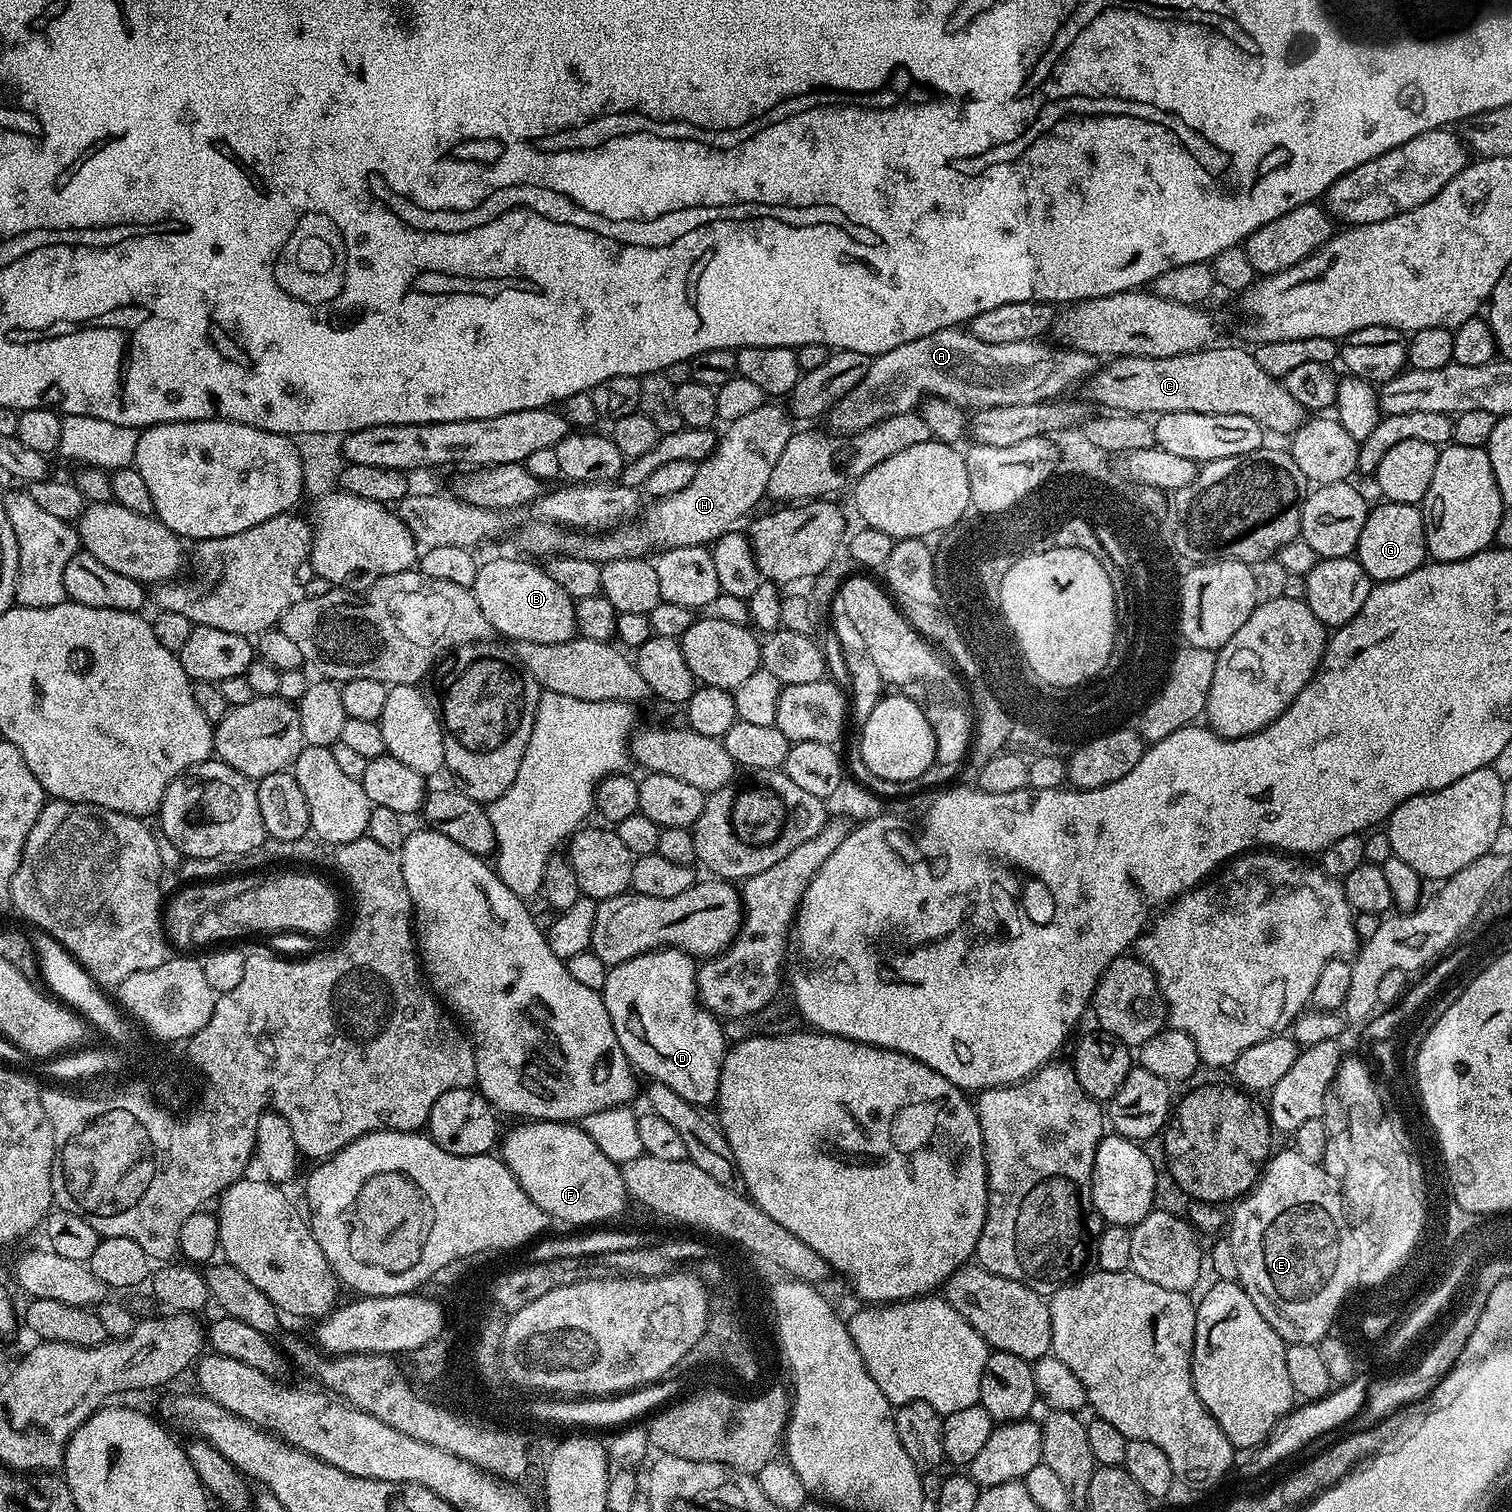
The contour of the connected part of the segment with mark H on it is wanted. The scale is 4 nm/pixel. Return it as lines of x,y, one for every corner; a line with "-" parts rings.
766,402
754,414
746,414
746,418
738,418
727,425
728,433
720,440
720,445
712,452
712,457
705,464
701,463
694,474
694,480
684,490
676,494
659,497
641,514
628,528
628,536
612,536
609,540
596,540
592,544
591,555
597,561
607,562
617,560
620,556
644,556
651,550
652,544
656,550
665,548
681,548
682,546
708,546
720,539
725,532
731,532
736,524
760,499
765,499
770,470
774,462
786,446
793,434
793,425
788,425
789,415
785,409
779,408
779,403

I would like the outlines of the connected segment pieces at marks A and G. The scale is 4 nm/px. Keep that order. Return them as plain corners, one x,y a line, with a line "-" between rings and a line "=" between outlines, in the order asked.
959,327
943,328
934,334
926,334
914,342
906,342
894,350
883,352
881,356
875,357
871,361
866,376
832,409
830,419
833,426
831,427
836,430
852,430
857,426
879,422
887,416
896,416
900,412
911,412
921,403
925,394
940,396
948,403
957,406
965,404
968,410
979,410
990,406
1040,404
1055,399
1057,397
1055,395
1067,384
1084,375
1087,377
1093,371
1092,366
1097,365
1098,362
1097,357
1088,356
1085,352
1071,350
1050,352
1042,348
1036,348
1032,352
1033,345
1026,340
991,344
974,338
967,331
960,331
964,330
=
1380,502
1377,508
1375,505
1368,513
1366,526
1362,526
1354,556
1373,582
1397,580
1414,568
1423,567
1429,559
1423,511
1415,504

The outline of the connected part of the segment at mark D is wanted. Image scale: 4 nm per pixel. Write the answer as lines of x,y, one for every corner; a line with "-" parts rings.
668,948
630,958
626,962
609,967
602,995
606,1010
610,1014
610,1022
612,1023
614,1034
618,1038
618,1042
622,1046
629,1064
632,1065
637,1073
643,1074
645,1072
646,1075
652,1076
648,1078
651,1078
657,1084
668,1084
670,1090
674,1090
679,1096
686,1098
686,1102
691,1104
705,1106
704,1104
711,1105
715,1101
716,1086
720,1082
720,1067
724,1065
726,1043
724,1044
724,1032
720,1029
721,1021
713,1016
704,1004
701,1003
701,998
698,995
698,968
694,963
693,957
685,955
684,952
677,951
676,948

